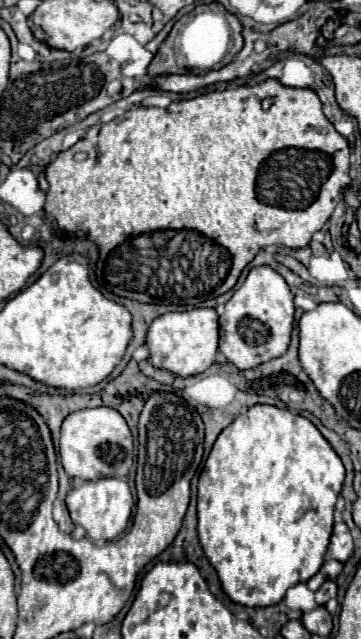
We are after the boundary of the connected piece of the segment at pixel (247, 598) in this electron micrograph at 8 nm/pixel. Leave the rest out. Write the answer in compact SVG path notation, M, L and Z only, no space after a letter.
M255 404L253 408L247 410L247 414L237 416L215 440L213 450L205 462L205 468L199 476L199 494L197 494L197 530L201 548L207 556L207 560L211 562L211 566L217 570L221 586L225 590L225 594L243 606L271 606L277 604L279 600L283 600L287 588L291 588L297 582L307 582L323 564L325 552L327 552L327 544L331 538L331 530L333 530L333 508L337 502L337 496L341 492L341 484L345 478L345 468L339 460L339 456L335 454L335 450L331 448L331 444L321 436L321 432L311 424L311 420L293 414L285 408L277 408L277 406L269 406L269 404Z

